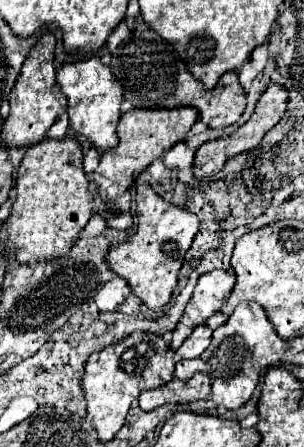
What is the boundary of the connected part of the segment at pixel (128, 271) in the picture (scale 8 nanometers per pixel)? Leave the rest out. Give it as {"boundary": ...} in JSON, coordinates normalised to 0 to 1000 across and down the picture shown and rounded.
{"boundary":[[[467,407],[447,416],[454,430],[454,510],[447,523],[421,537],[375,541],[349,568],[349,586],[362,604],[401,617],[434,653],[493,689],[533,694],[586,635],[586,609],[605,591],[605,568],[618,564],[651,510],[658,492],[612,465],[586,465],[559,452],[539,452],[493,412]]]}

